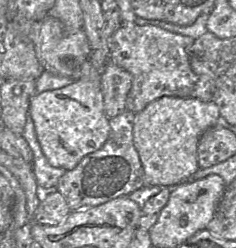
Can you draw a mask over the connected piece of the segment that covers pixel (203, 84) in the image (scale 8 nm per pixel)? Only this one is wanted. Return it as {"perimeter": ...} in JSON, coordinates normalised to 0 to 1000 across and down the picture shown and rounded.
{"perimeter":[[[521,93],[466,153],[462,210],[466,246],[559,306],[534,440],[589,456],[631,415],[691,387],[903,407],[903,331],[881,306],[826,298],[809,274],[805,202],[818,177],[818,153],[669,105]]]}

